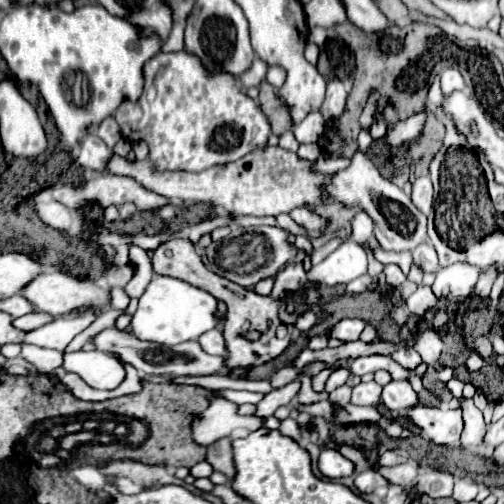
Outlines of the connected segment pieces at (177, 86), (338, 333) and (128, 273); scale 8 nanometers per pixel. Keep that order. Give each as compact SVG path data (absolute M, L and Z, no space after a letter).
M182 49L176 53L162 53L152 57L144 67L144 77L146 87L142 97L136 103L124 101L114 113L114 119L118 121L126 139L142 139L148 143L148 159L156 171L204 171L214 165L236 161L254 149L268 147L268 137L272 133L270 121L262 107L252 97L248 97L242 87L238 87L234 75L226 71L208 73L208 69L194 53Z
M340 319L336 325L332 325L328 335L340 341L356 341L364 327L366 323L362 319Z
M128 263L128 265L108 265L106 271L104 271L104 281L108 281L108 285L112 287L124 287L136 273L136 267L134 263Z

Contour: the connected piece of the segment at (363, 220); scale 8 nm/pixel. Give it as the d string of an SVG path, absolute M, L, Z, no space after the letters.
M356 209L354 217L352 217L352 221L350 221L350 227L352 227L350 239L352 239L354 243L358 243L360 247L364 247L364 245L366 245L366 241L368 241L368 237L372 235L374 221L372 221L372 217L370 217L366 211Z

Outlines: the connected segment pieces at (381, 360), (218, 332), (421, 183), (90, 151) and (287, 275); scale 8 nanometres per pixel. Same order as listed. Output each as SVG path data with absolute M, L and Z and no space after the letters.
M366 355L366 357L356 357L350 363L352 375L360 375L360 377L364 373L374 373L378 369L390 371L394 379L408 379L412 375L410 371L404 371L404 367L400 367L390 355Z
M210 329L206 331L204 335L200 335L200 345L204 347L204 351L208 351L210 355L228 355L228 349L226 349L226 343L224 343L224 335L222 335L222 329Z
M416 177L412 181L410 199L424 215L428 215L432 211L432 183L428 177Z
M88 135L82 143L82 149L78 153L78 163L84 169L92 169L98 173L106 173L106 165L112 159L112 149L98 137L98 135Z
M298 251L298 257L296 257L294 265L288 265L286 269L280 271L280 275L274 277L274 287L272 287L272 293L270 293L272 299L286 297L286 295L298 291L308 281L306 279L306 271L302 267L304 257L306 257L306 253L304 251Z

